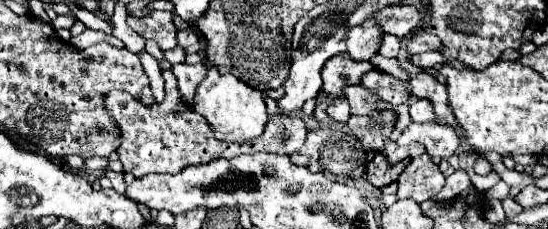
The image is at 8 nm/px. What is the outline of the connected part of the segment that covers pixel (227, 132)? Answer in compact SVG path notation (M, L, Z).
M216 66L208 68L206 80L196 88L194 110L202 114L204 118L208 118L216 138L226 140L226 142L244 142L244 140L260 136L268 120L264 94L232 74L226 74L226 76L220 74Z

